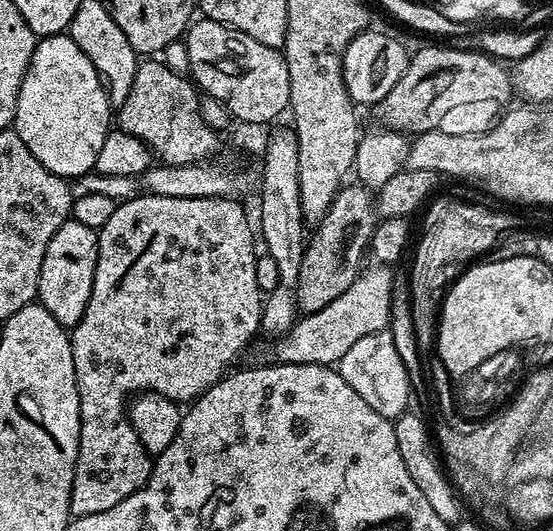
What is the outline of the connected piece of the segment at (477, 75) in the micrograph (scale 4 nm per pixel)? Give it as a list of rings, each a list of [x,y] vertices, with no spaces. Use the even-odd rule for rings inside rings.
[[[425,46],[422,50],[413,50],[409,66],[403,76],[376,103],[380,125],[392,131],[404,132],[409,136],[438,130],[448,134],[483,133],[498,121],[499,115],[510,105],[509,97],[514,97],[515,87],[510,71],[504,70],[502,63],[495,57],[476,50],[459,50],[445,46]]]

